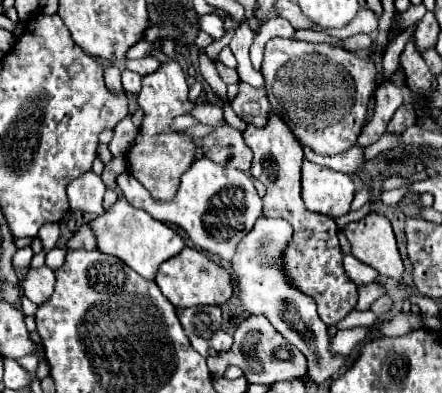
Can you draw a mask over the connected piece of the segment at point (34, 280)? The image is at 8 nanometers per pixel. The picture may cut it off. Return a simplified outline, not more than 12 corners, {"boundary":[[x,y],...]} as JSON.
{"boundary":[[47,265],[29,269],[21,287],[37,305],[55,291],[55,273]]}

